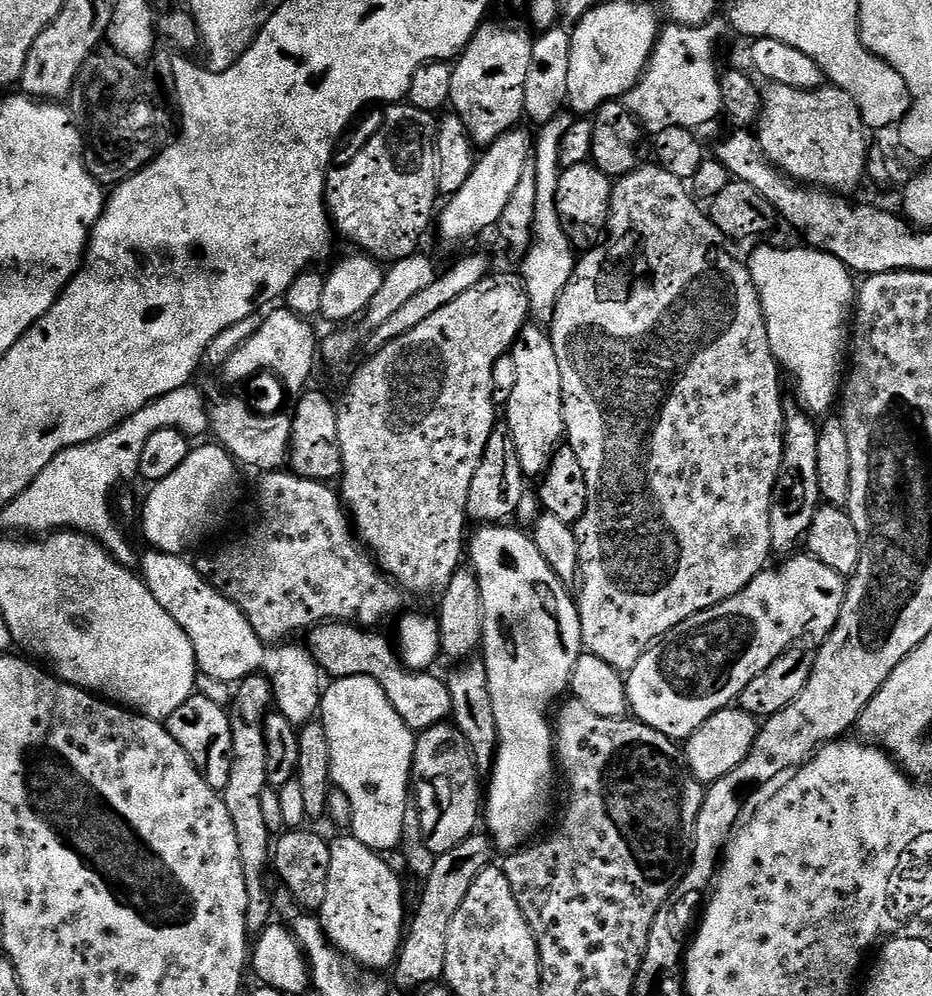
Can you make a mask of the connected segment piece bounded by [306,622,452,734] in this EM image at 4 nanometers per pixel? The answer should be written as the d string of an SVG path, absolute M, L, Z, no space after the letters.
M325 622L316 625L306 636L306 647L312 654L320 668L321 673L327 674L332 680L341 680L351 676L369 676L374 678L382 686L386 698L394 706L394 710L406 722L406 726L411 728L413 733L419 734L426 731L427 728L433 728L439 724L445 723L452 715L452 699L448 689L447 679L439 680L436 676L431 676L431 671L412 671L404 664L394 647L393 641L387 640L384 636L379 636L379 631L365 630L354 624L345 624L343 622Z

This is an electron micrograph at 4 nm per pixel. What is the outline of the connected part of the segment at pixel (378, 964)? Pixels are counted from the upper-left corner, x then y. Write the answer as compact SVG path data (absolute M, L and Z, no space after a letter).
M344 834L337 840L333 839L330 843L330 878L326 885L326 902L322 902L318 919L320 927L323 928L325 936L328 937L331 947L338 949L339 952L344 953L353 964L359 966L364 970L381 970L380 968L391 969L395 965L400 955L400 945L404 942L406 935L406 914L404 918L404 888L401 877L394 874L394 870L390 870L386 863L382 862L380 853L370 850L370 846L362 846L362 842L358 842L351 834Z

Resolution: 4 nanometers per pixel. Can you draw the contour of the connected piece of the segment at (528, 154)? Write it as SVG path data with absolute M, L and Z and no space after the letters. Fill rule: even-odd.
M515 128L496 140L485 152L479 157L465 186L446 202L446 208L439 213L440 234L448 242L466 242L497 225L518 188L525 166L532 160L532 138L522 128Z

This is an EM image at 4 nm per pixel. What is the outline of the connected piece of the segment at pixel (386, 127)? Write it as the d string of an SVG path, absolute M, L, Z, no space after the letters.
M397 102L387 105L384 121L380 124L380 129L369 138L364 144L364 149L353 158L349 164L333 166L328 169L328 183L326 185L326 207L330 213L331 223L349 240L352 244L357 244L361 253L367 254L377 261L395 262L397 260L407 260L409 256L417 251L416 248L420 244L420 239L424 236L424 231L428 228L428 223L433 223L434 213L437 211L436 196L438 197L438 189L440 187L440 151L438 150L438 142L436 141L436 133L438 131L438 120L433 113L424 112L421 109L412 107L408 102Z

